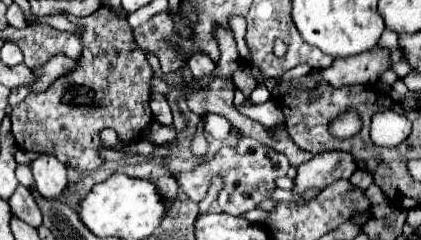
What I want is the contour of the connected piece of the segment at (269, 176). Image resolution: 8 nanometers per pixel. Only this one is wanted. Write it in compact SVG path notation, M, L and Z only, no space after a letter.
M242 138L236 146L222 148L214 158L208 158L196 170L182 172L178 176L178 184L180 184L180 188L184 190L184 194L190 200L200 202L206 196L210 182L216 176L222 176L224 182L226 182L226 188L220 192L220 208L226 214L240 216L240 214L244 214L248 210L254 210L258 202L268 200L270 190L276 188L274 180L278 176L284 176L288 172L288 168L290 168L290 162L288 162L288 158L284 154L276 152L274 148L262 144L262 142L254 140L254 138Z

